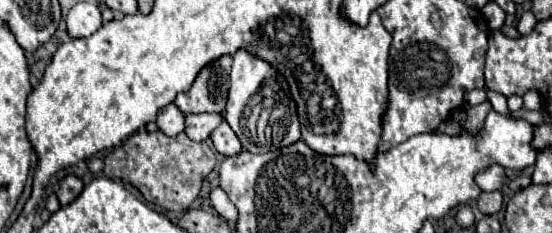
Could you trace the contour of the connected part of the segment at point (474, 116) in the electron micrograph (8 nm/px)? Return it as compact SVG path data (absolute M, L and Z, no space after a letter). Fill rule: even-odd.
M488 101L482 103L482 105L470 107L470 109L468 109L468 117L466 117L464 125L462 125L464 133L468 133L468 135L476 135L476 133L484 127L484 119L486 119L486 113L488 113L490 109L492 109L492 105L490 105Z

